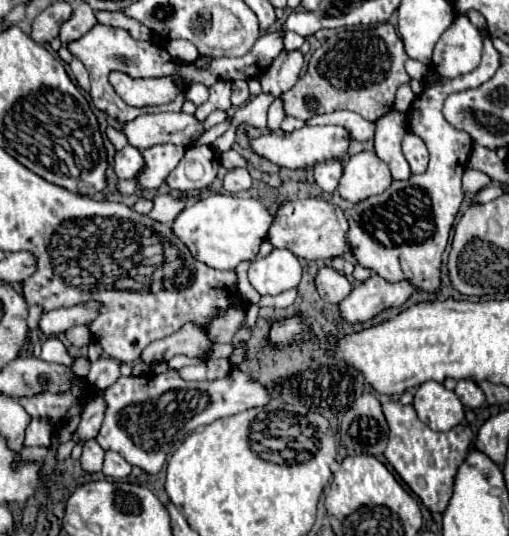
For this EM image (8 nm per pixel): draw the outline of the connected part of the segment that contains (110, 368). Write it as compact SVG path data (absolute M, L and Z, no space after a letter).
M99 357L95 363L91 363L91 371L87 375L89 385L97 389L105 389L113 385L119 379L119 361L109 357Z

